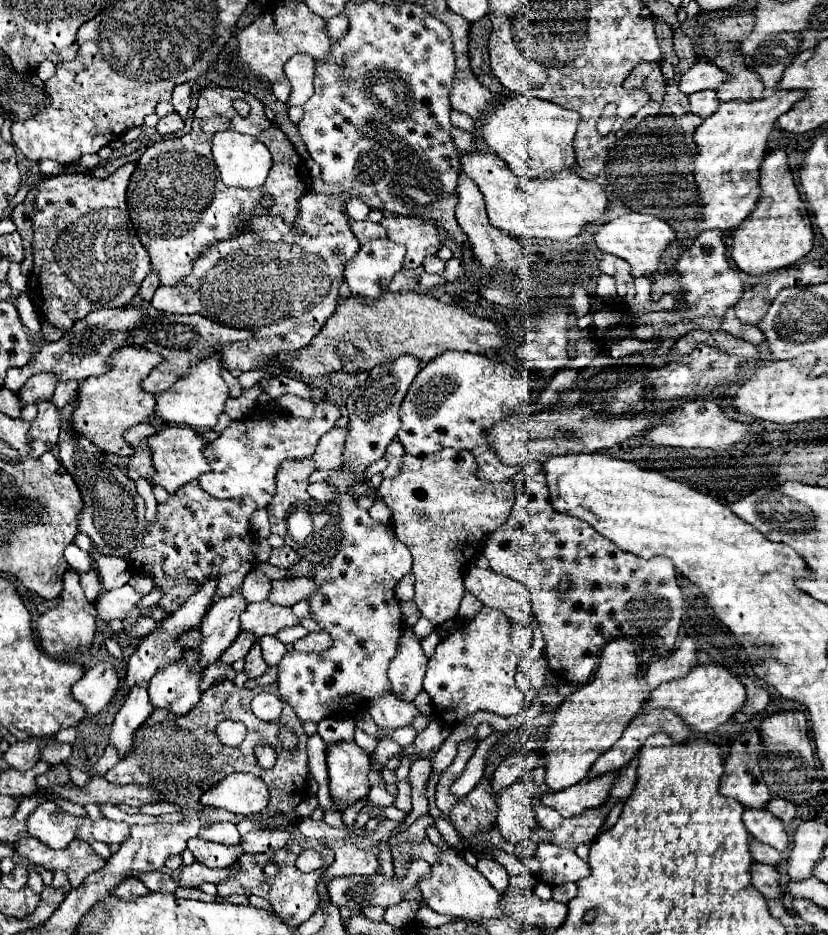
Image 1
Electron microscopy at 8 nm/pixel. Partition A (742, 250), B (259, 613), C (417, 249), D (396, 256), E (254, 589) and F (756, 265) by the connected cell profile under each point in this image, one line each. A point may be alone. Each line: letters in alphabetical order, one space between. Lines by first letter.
A F
B
C
D
E

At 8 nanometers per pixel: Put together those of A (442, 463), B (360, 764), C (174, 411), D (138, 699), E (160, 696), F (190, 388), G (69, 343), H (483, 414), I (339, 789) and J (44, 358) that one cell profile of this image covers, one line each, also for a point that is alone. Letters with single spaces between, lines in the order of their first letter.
A
B I
C F
D
E
G J
H

